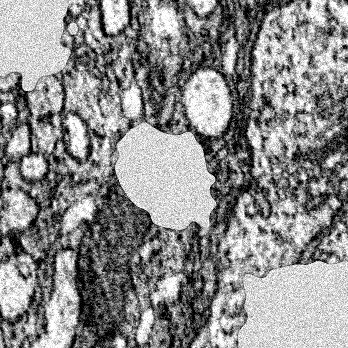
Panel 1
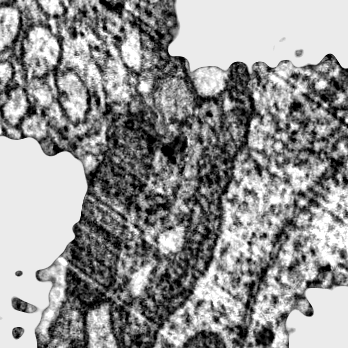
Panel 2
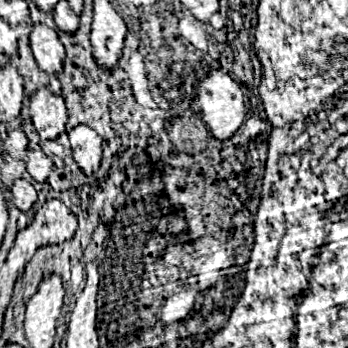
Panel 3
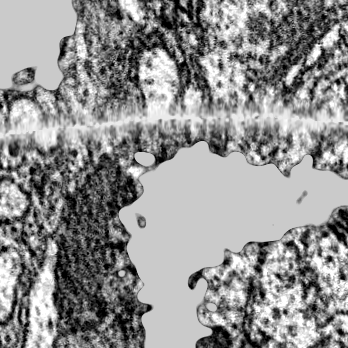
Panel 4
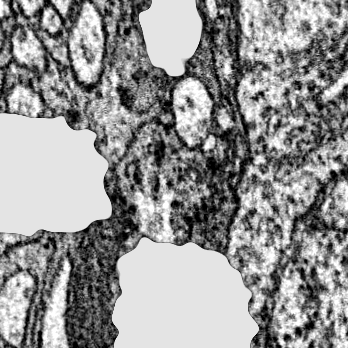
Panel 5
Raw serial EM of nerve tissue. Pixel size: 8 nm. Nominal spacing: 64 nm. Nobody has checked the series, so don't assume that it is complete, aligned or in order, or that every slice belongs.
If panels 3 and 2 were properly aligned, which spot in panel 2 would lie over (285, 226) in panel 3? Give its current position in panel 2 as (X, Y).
(256, 206)

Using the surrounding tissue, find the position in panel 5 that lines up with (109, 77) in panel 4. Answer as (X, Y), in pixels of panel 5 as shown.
(142, 101)

